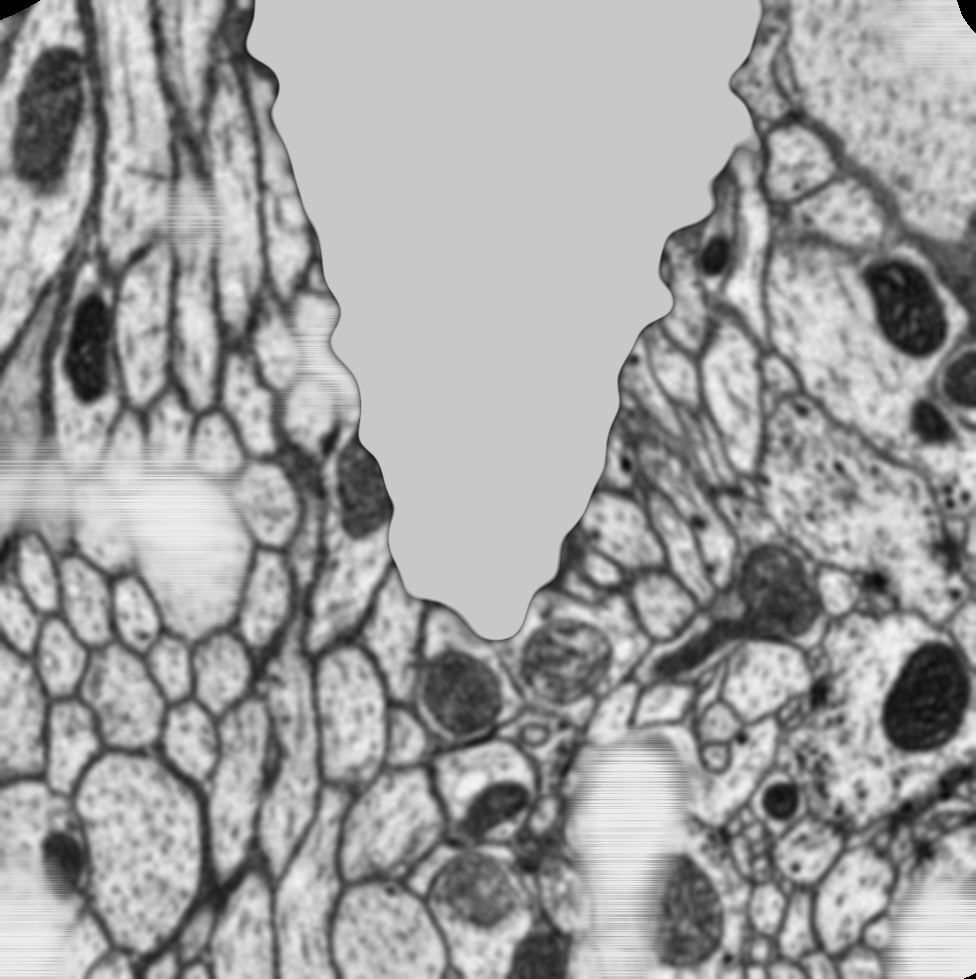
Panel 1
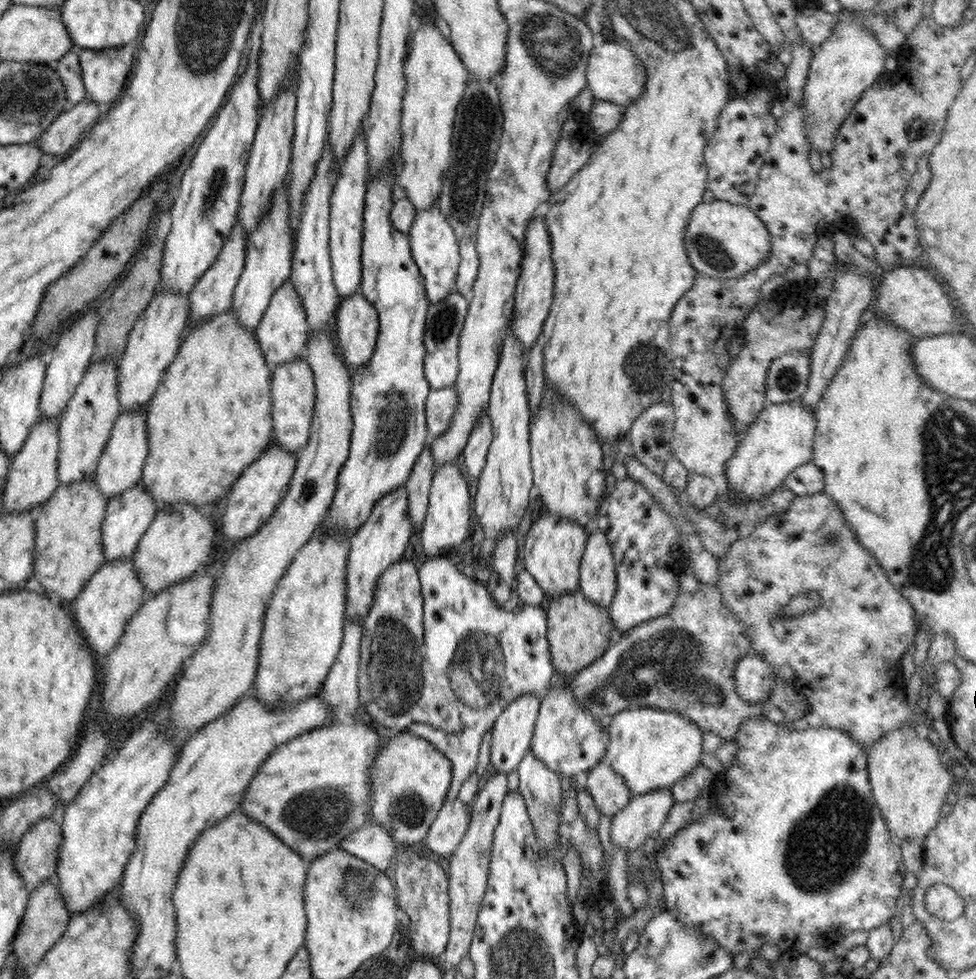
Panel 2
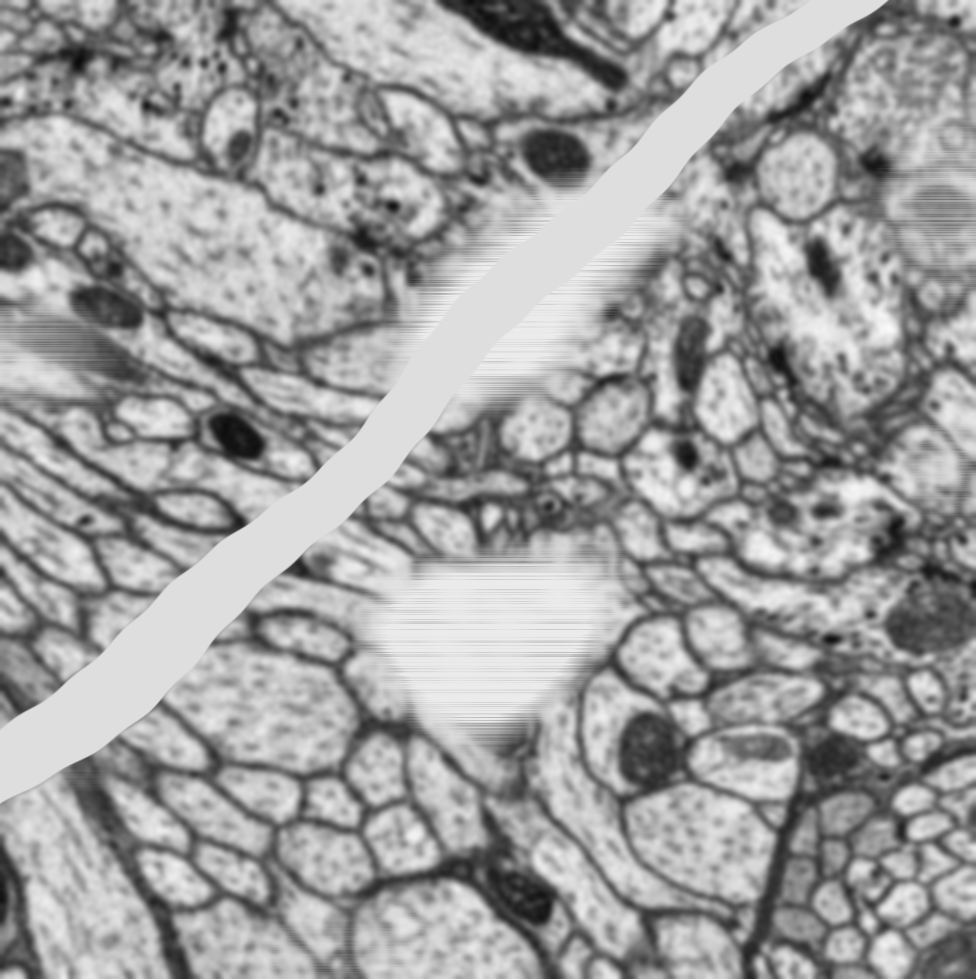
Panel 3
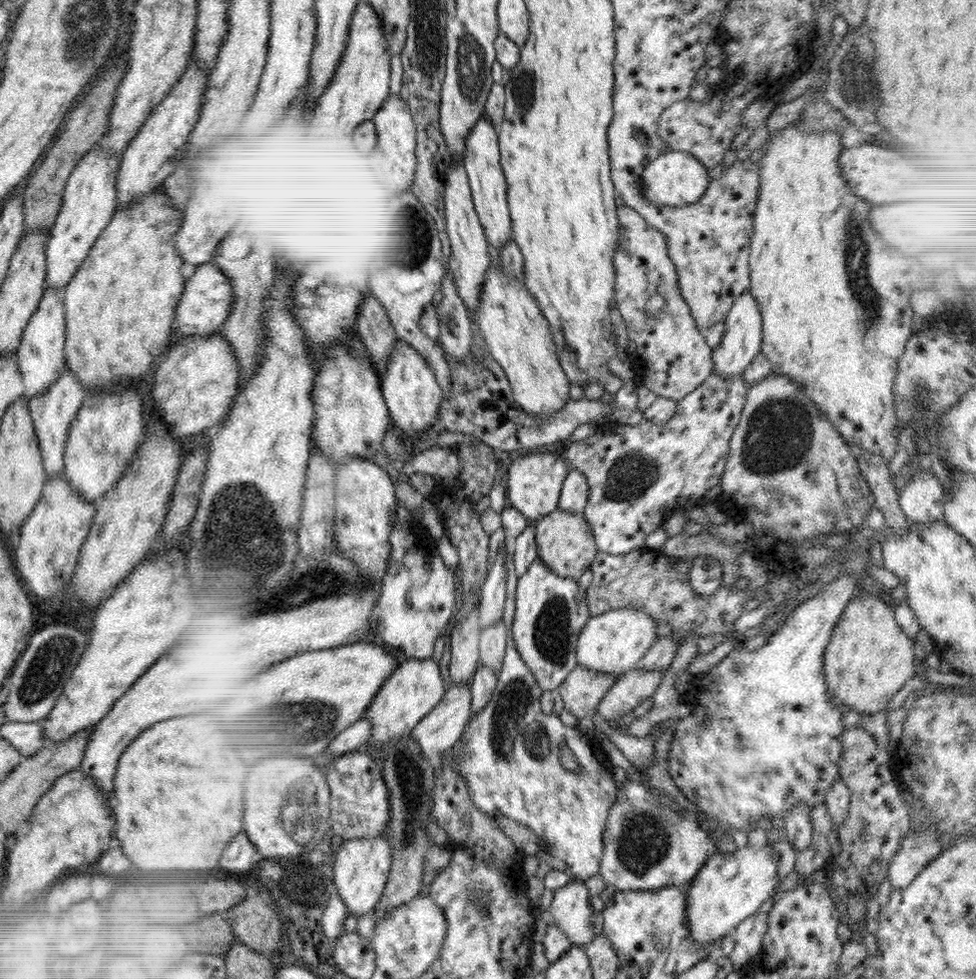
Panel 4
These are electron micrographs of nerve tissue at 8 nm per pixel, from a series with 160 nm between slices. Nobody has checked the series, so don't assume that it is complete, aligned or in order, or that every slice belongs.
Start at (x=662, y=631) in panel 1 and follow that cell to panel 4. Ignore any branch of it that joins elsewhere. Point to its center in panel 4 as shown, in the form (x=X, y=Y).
(x=564, y=541)

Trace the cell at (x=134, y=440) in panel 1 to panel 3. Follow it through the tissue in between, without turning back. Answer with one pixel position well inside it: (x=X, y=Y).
(x=57, y=604)

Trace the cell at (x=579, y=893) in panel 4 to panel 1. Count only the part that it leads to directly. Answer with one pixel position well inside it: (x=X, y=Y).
(x=768, y=904)

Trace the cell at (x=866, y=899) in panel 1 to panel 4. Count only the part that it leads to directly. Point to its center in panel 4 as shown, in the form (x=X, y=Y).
(x=729, y=888)

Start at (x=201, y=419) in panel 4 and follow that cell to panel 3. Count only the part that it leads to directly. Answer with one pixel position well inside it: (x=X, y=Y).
(x=382, y=688)

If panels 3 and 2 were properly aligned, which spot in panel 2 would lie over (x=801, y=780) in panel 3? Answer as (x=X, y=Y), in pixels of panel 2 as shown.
(x=350, y=966)

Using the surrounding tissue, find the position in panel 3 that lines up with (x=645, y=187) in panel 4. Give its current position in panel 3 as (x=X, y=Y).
(x=227, y=134)

